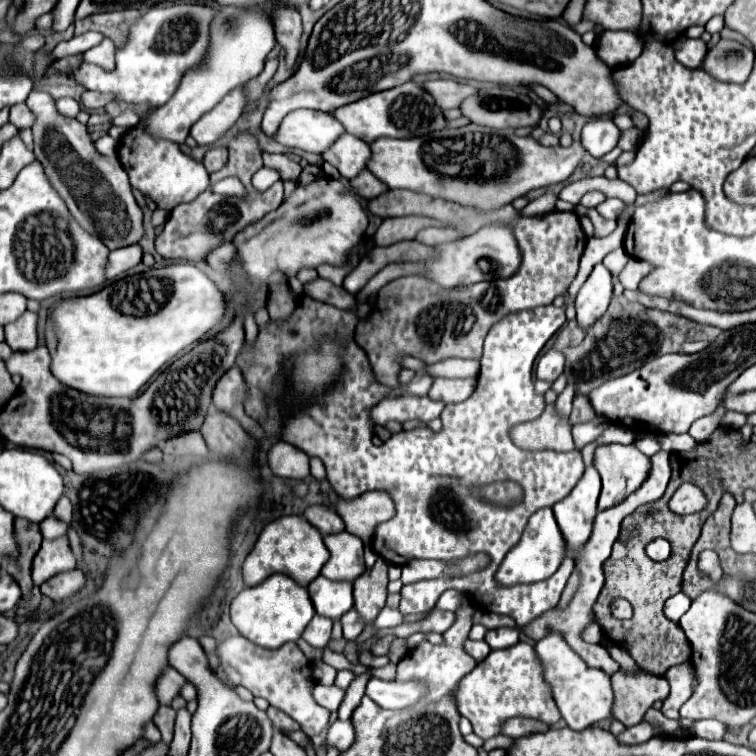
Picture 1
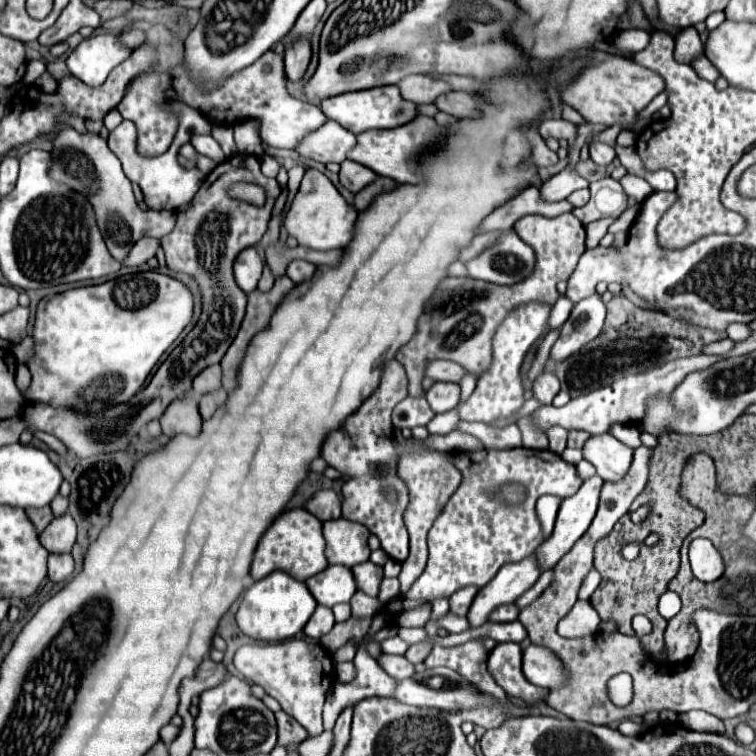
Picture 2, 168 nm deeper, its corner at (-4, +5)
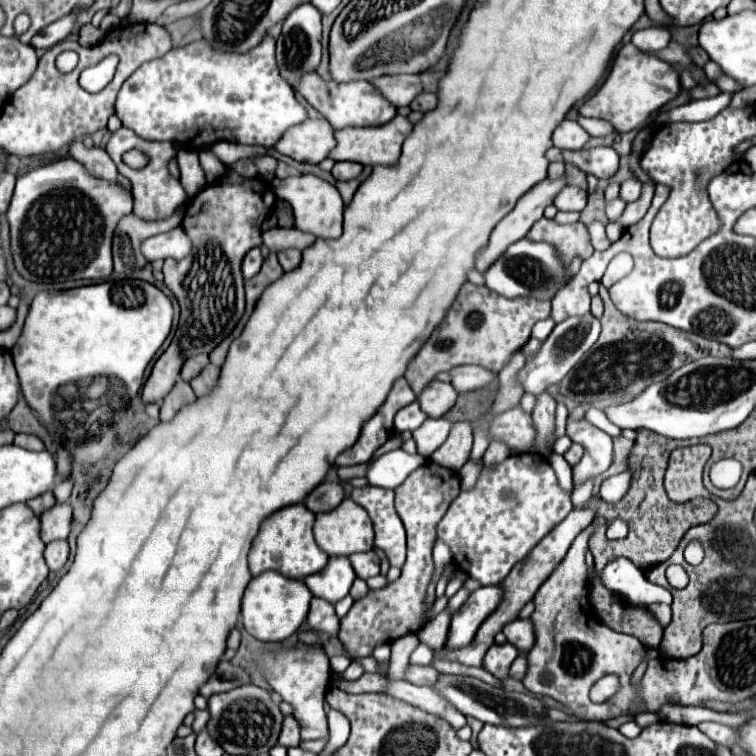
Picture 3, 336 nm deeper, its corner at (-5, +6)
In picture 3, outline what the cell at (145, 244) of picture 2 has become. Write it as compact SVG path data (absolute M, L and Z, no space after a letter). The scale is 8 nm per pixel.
M181 226L169 230L169 232L163 232L163 234L157 234L157 236L151 236L143 242L143 254L149 262L161 258L185 258L189 256L189 236L185 234L185 230L181 230Z

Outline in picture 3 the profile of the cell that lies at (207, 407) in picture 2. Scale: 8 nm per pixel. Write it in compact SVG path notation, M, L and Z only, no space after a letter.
M209 362L209 366L207 366L205 370L201 370L199 378L193 378L191 388L193 388L193 392L195 392L197 396L205 396L205 394L215 386L217 378L219 378L219 370L217 370L217 366L213 366L213 364Z

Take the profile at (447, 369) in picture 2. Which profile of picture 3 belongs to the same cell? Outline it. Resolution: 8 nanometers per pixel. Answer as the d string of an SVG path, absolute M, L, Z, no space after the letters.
M457 366L449 374L453 378L451 384L455 386L457 392L481 390L497 378L497 374L493 374L491 370L485 370L483 366Z

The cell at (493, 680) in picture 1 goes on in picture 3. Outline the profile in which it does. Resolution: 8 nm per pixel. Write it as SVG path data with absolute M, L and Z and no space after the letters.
M507 642L507 644L501 644L501 646L499 646L499 644L493 644L493 646L487 650L485 658L483 658L483 668L485 668L487 672L491 672L493 676L497 676L497 678L507 678L509 666L511 666L511 662L513 662L517 656L519 656L517 648L511 646L509 642Z

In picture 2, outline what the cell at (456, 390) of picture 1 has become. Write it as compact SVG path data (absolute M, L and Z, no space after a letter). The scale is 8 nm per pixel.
M434 383L426 391L426 399L434 413L450 411L460 403L460 385L458 383Z

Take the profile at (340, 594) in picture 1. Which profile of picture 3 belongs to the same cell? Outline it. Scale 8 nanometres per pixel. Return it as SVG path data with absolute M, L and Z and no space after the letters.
M329 558L327 566L321 572L307 576L303 582L307 584L313 596L335 604L349 594L353 580L355 580L355 570L349 558Z

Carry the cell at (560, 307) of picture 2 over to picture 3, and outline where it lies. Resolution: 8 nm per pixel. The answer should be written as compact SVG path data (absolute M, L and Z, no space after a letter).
M547 318L547 320L541 320L541 322L537 322L535 326L533 326L533 332L531 332L531 338L537 338L537 340L545 340L549 334L551 334L551 330L553 330L553 320L551 318Z

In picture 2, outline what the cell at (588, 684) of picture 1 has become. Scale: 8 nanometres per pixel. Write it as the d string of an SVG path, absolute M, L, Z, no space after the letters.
M528 645L524 649L522 671L534 685L556 689L560 683L568 683L568 673L558 655L544 645Z

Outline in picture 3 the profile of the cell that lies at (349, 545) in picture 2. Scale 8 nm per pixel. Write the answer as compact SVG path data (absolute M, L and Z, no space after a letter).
M345 498L329 514L315 514L313 534L319 548L329 556L349 556L373 548L373 524L351 498Z

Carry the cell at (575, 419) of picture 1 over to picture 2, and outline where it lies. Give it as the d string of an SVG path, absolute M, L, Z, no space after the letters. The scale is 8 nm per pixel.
M568 431L568 447L582 447L590 435L586 431Z

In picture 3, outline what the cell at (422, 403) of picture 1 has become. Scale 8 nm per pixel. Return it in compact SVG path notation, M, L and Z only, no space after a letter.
M411 402L407 404L405 408L401 408L397 414L395 414L395 430L397 432L405 432L405 430L415 430L419 428L423 422L427 420L427 416L421 412L419 404L417 402Z

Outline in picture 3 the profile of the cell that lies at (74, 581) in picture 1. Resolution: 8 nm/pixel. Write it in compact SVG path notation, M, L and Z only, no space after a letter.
M57 540L57 542L51 542L47 544L45 548L45 562L49 566L49 570L57 572L63 568L63 564L67 562L69 558L69 544L67 540Z

